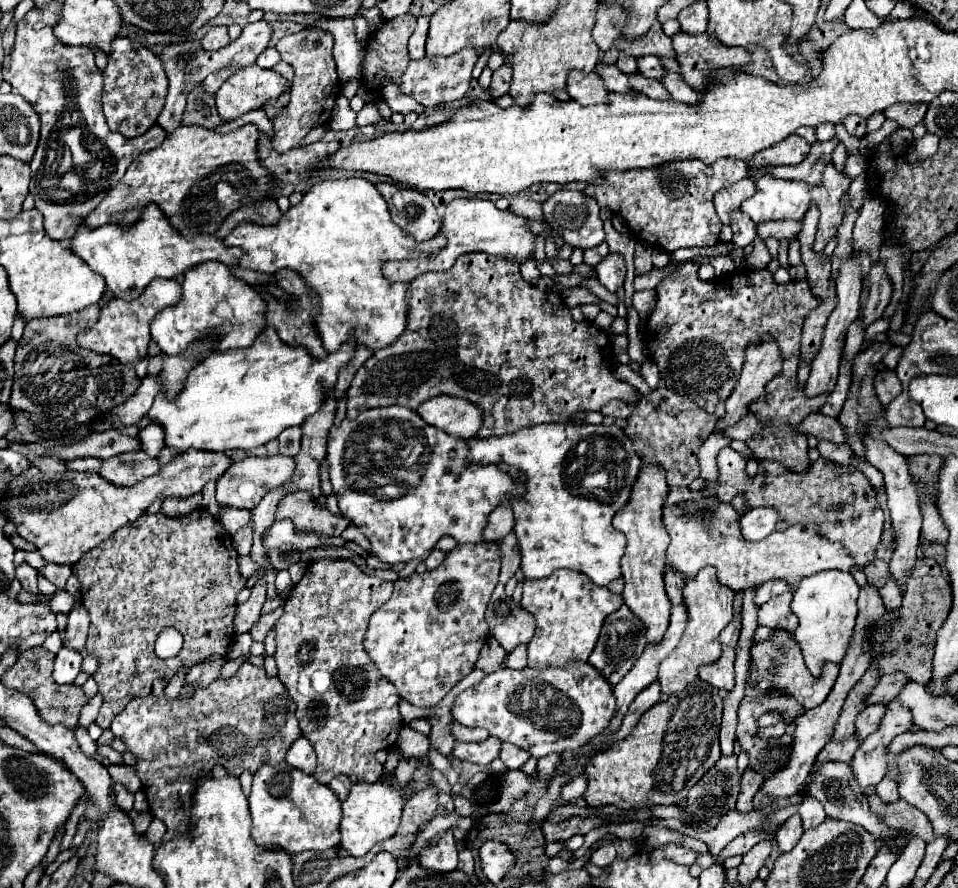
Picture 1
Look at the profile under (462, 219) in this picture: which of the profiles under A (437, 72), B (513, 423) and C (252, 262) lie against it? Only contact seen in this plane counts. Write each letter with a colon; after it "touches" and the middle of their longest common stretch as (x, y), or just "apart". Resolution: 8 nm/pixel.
A: apart
B: touches (466, 253)
C: touches (410, 258)

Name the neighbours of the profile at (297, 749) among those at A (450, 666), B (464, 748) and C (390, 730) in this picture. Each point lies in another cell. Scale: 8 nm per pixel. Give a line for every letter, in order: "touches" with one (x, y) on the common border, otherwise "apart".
A: apart
B: apart
C: touches (314, 751)

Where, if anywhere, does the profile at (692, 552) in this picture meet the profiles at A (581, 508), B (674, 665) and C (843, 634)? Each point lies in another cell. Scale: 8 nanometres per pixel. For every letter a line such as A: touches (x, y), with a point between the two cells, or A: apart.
A: apart
B: touches (716, 576)
C: touches (820, 571)

